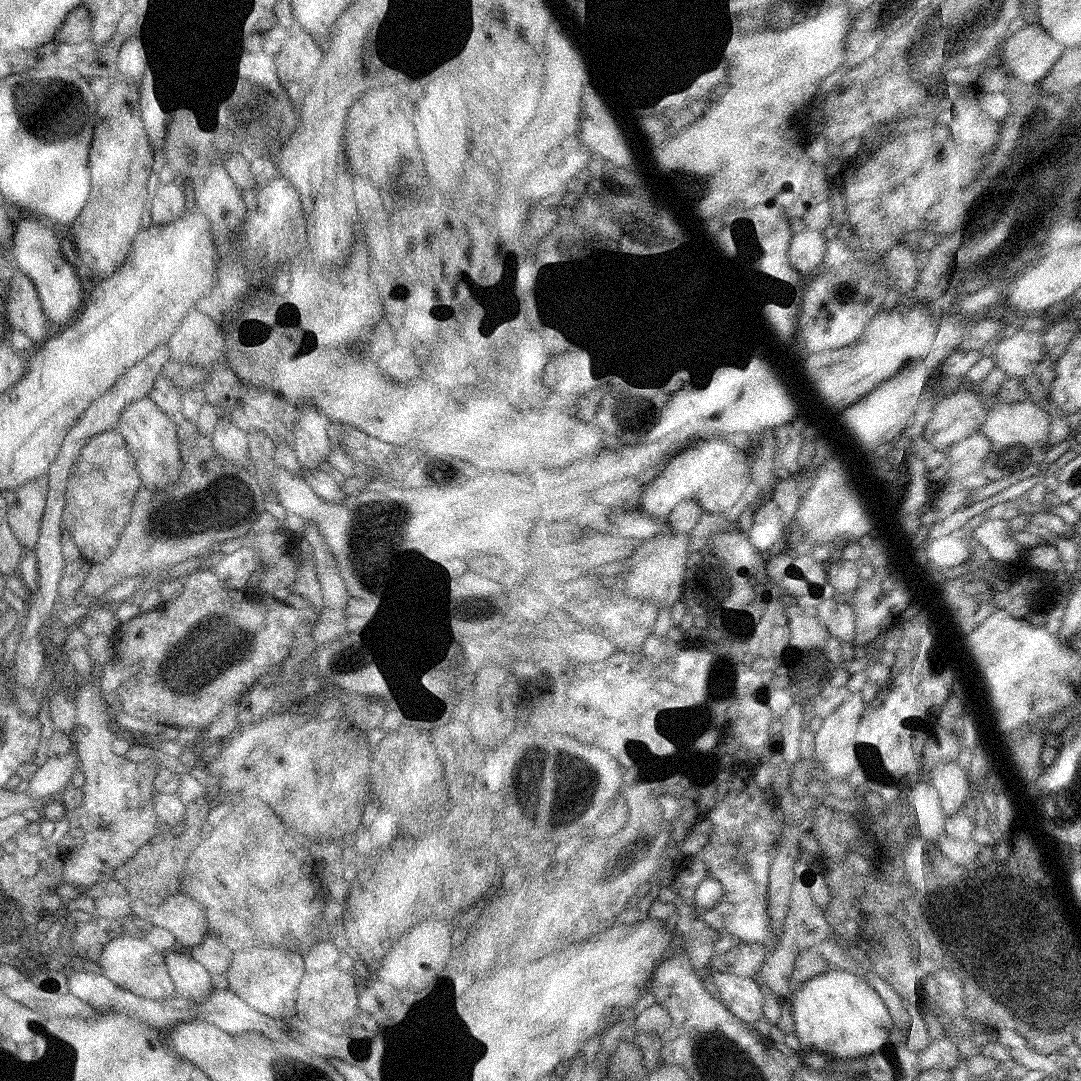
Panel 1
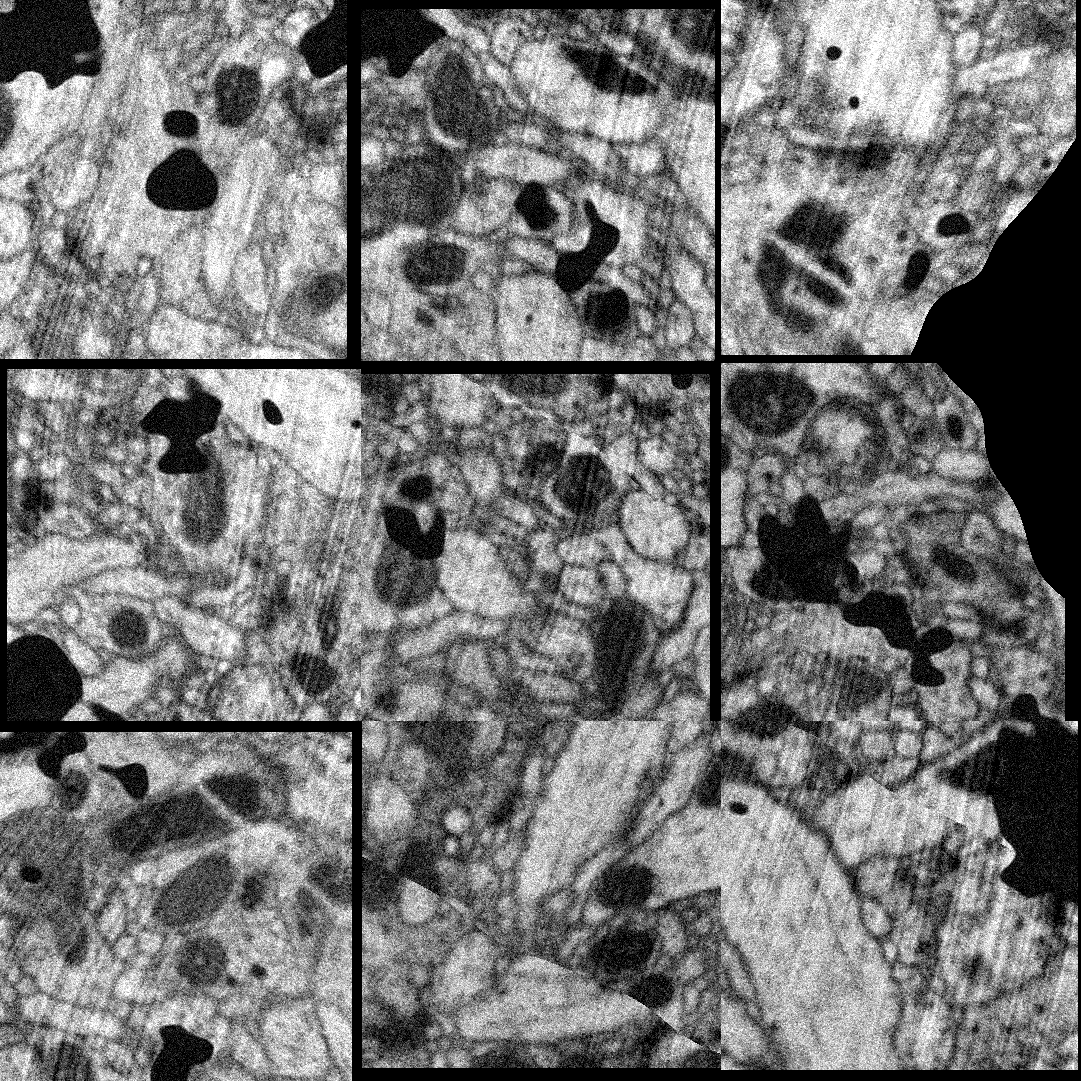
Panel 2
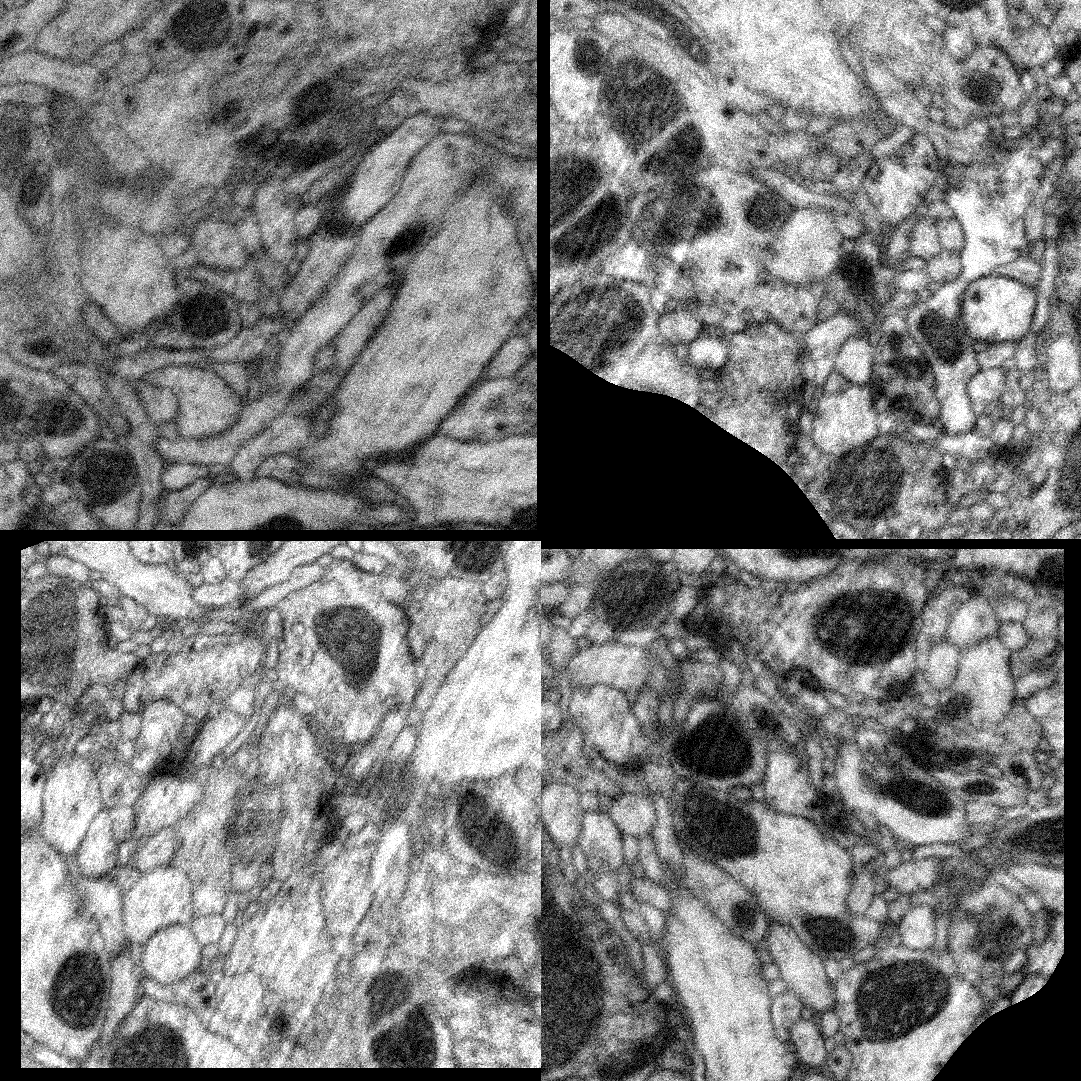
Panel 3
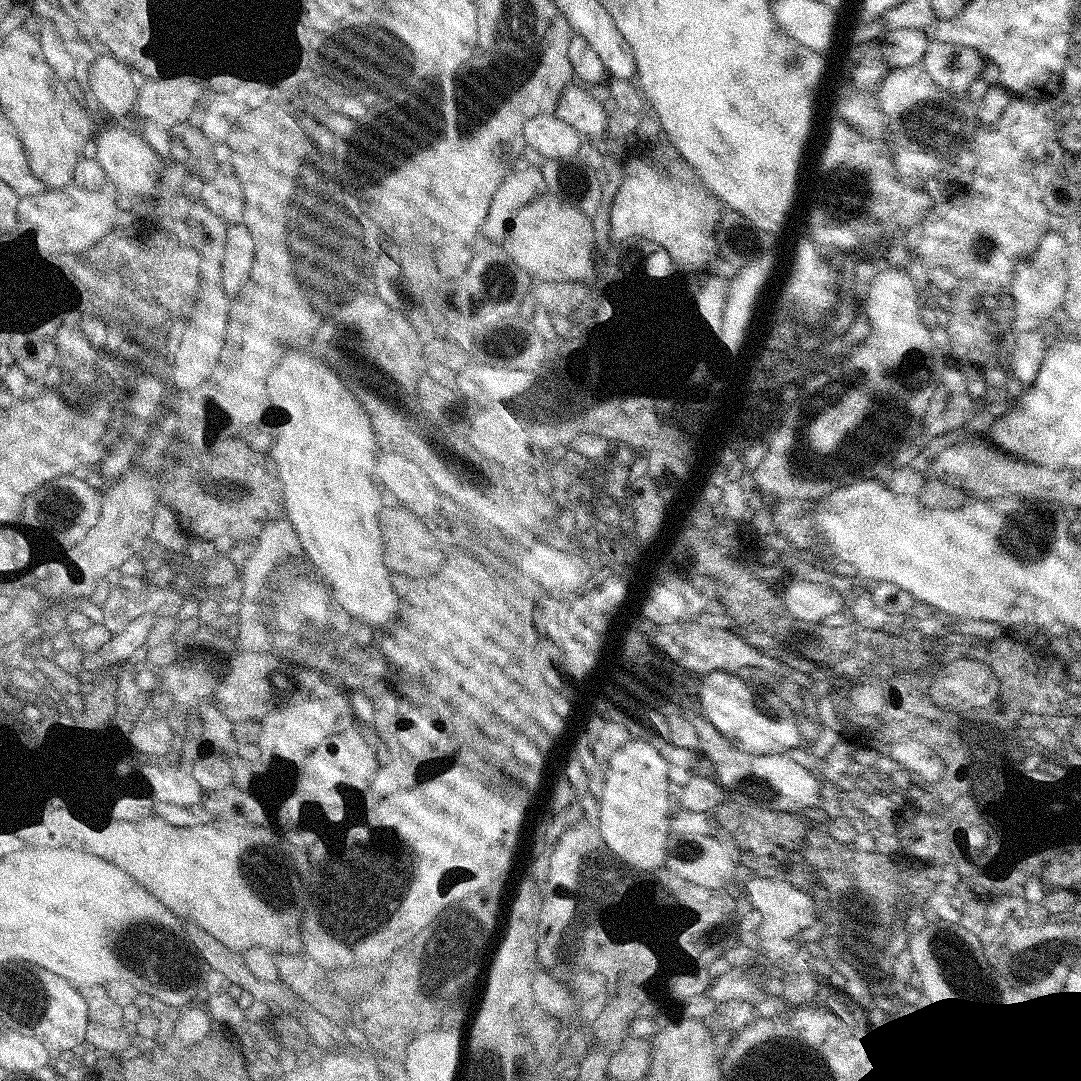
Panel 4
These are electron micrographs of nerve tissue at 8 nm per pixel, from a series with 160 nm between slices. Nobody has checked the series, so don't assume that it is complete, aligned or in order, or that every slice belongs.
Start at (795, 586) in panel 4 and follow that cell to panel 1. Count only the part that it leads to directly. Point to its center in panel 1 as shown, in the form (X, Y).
(925, 808)

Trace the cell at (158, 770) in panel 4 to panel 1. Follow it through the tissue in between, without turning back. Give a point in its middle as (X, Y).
(191, 980)

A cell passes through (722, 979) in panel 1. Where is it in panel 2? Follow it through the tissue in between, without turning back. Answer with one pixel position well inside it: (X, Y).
(581, 583)

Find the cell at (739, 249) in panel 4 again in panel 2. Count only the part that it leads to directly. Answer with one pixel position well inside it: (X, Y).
(648, 157)

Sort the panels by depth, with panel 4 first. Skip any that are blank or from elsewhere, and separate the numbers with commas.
4, 2, 3, 1

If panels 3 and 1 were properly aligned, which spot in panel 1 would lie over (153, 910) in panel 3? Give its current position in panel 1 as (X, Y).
(268, 970)

